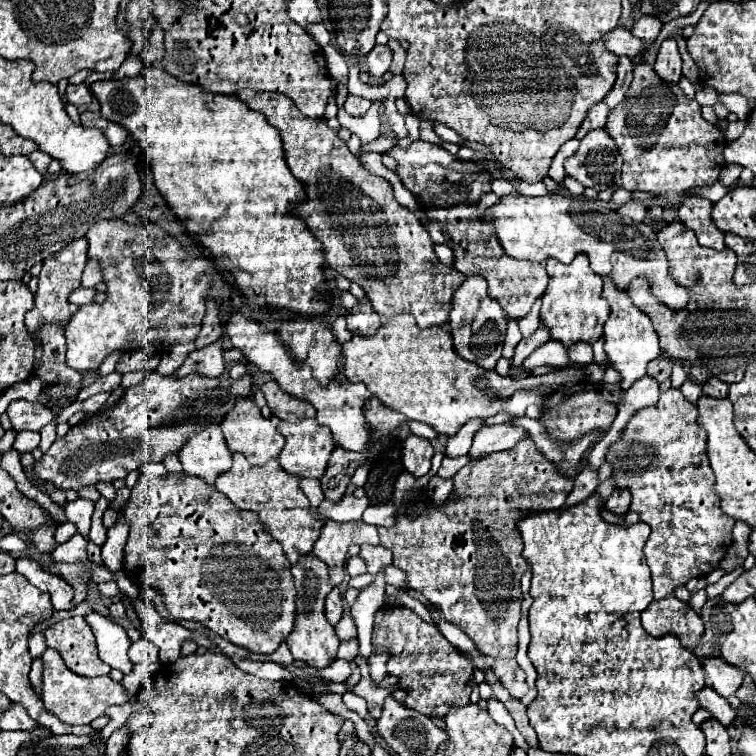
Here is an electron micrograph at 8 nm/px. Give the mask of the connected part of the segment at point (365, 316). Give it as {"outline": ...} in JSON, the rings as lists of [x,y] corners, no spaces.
{"outline":[[[360,300],[358,306],[354,306],[350,310],[350,314],[346,316],[346,322],[348,322],[348,330],[352,334],[370,336],[372,332],[376,332],[376,328],[382,326],[382,316],[378,316],[374,312],[374,308],[368,300]]]}

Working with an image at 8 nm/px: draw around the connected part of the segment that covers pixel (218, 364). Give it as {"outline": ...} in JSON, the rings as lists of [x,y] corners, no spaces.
{"outline":[[[214,342],[202,350],[194,350],[188,354],[184,364],[176,370],[176,376],[186,376],[192,372],[198,372],[206,378],[218,378],[224,372],[224,358],[222,358],[222,346],[220,342]]]}

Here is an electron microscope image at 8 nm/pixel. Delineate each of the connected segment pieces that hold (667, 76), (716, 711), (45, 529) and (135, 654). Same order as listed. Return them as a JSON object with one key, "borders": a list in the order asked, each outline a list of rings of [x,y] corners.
{"borders":[[[[664,40],[660,44],[660,50],[654,62],[654,70],[664,82],[680,82],[682,58],[680,58],[676,40]]],[[[704,688],[704,692],[700,690],[700,692],[698,692],[698,702],[700,702],[706,710],[710,710],[712,716],[714,716],[716,720],[720,720],[726,728],[736,724],[736,718],[738,718],[736,710],[726,702],[726,698],[722,698],[722,696],[718,696],[716,692],[712,692],[712,688]]],[[[42,526],[38,530],[34,530],[32,534],[28,534],[32,544],[40,550],[40,552],[52,552],[56,548],[56,540],[54,540],[54,528],[52,526]]],[[[140,640],[140,642],[134,642],[130,646],[130,652],[128,652],[130,660],[134,664],[156,664],[158,662],[158,648],[152,640]]]]}

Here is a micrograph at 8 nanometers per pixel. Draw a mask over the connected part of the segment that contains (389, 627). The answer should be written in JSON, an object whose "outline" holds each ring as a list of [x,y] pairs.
{"outline":[[[384,604],[374,614],[372,644],[376,652],[390,654],[386,672],[396,676],[398,688],[408,692],[404,700],[406,708],[412,708],[430,718],[444,718],[444,712],[448,712],[448,708],[442,706],[464,706],[470,702],[470,682],[474,678],[474,666],[440,634],[434,624],[424,622],[410,608]]]}

